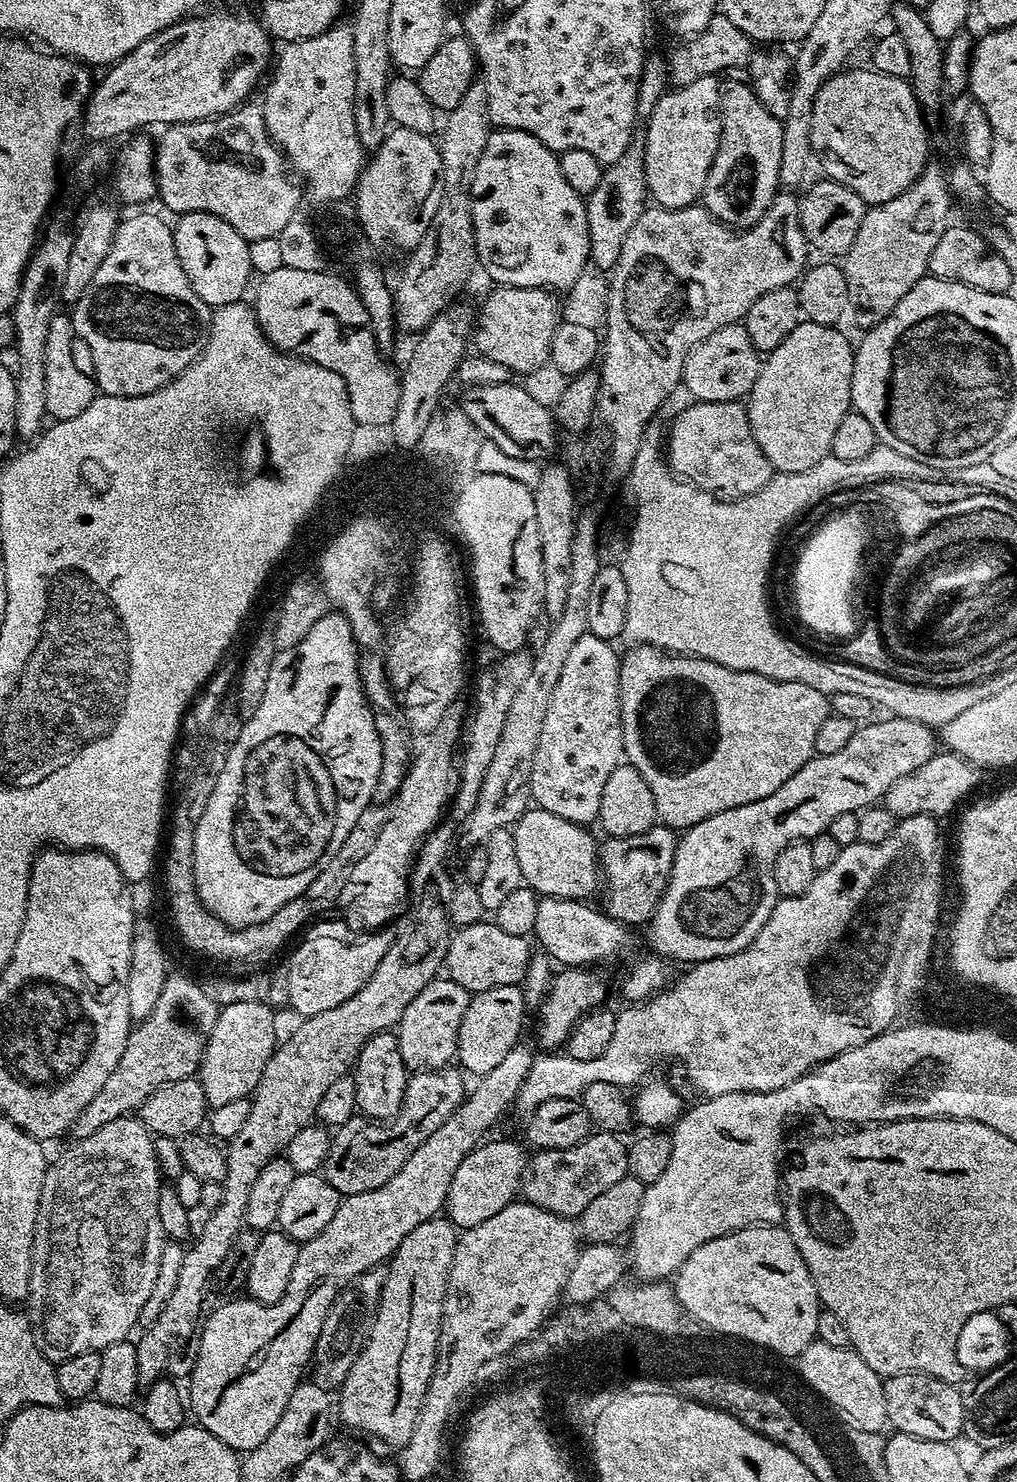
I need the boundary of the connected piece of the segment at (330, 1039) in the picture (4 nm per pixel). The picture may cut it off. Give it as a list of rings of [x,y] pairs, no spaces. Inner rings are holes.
[[[441,822],[424,837],[414,857],[411,873],[408,877],[408,906],[399,921],[400,928],[395,929],[396,937],[390,942],[390,950],[378,962],[378,970],[370,974],[366,986],[354,994],[354,998],[346,998],[342,1006],[334,1006],[334,1010],[322,1010],[322,1014],[303,1017],[300,1025],[277,1043],[272,1056],[266,1062],[266,1070],[262,1070],[262,1078],[258,1078],[258,1086],[253,1090],[250,1097],[248,1112],[234,1138],[227,1143],[225,1149],[226,1174],[222,1181],[222,1196],[216,1209],[205,1215],[204,1225],[196,1236],[196,1241],[185,1251],[182,1258],[182,1266],[178,1270],[178,1282],[174,1282],[174,1290],[166,1298],[158,1318],[154,1318],[152,1324],[143,1329],[140,1340],[135,1341],[136,1353],[138,1354],[138,1378],[141,1385],[153,1384],[155,1380],[165,1378],[187,1378],[192,1375],[192,1367],[198,1356],[200,1345],[199,1331],[202,1327],[202,1317],[205,1315],[204,1295],[208,1292],[208,1284],[213,1283],[218,1266],[222,1266],[222,1258],[234,1246],[234,1238],[245,1227],[244,1215],[246,1214],[246,1202],[249,1201],[250,1191],[253,1190],[254,1182],[258,1174],[271,1160],[277,1159],[285,1151],[288,1143],[304,1127],[313,1123],[318,1102],[322,1102],[322,1094],[338,1082],[338,1078],[349,1075],[353,1071],[353,1065],[362,1050],[364,1043],[378,1035],[379,1032],[387,1032],[399,1025],[406,1006],[410,1004],[422,992],[431,980],[437,979],[438,973],[444,968],[444,955],[448,953],[450,939],[450,917],[448,906],[451,902],[452,893],[457,888],[457,881],[452,881],[452,872],[448,869],[448,859],[452,856],[452,847],[457,847],[458,832],[452,829],[447,822]]]

